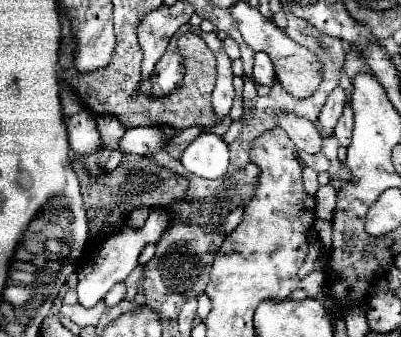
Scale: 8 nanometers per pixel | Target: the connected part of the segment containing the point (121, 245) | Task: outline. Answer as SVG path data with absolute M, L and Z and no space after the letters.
M153 208L149 212L149 218L143 228L139 228L139 230L123 228L121 232L117 232L115 236L105 240L103 246L99 248L99 252L95 252L91 258L87 258L81 264L81 268L77 270L77 276L79 276L77 292L81 292L79 302L85 308L91 308L113 288L113 284L117 284L117 280L125 280L131 274L131 270L137 266L137 258L139 258L141 250L149 244L157 244L161 240L163 232L169 228L169 222L171 222L171 216L165 208Z

